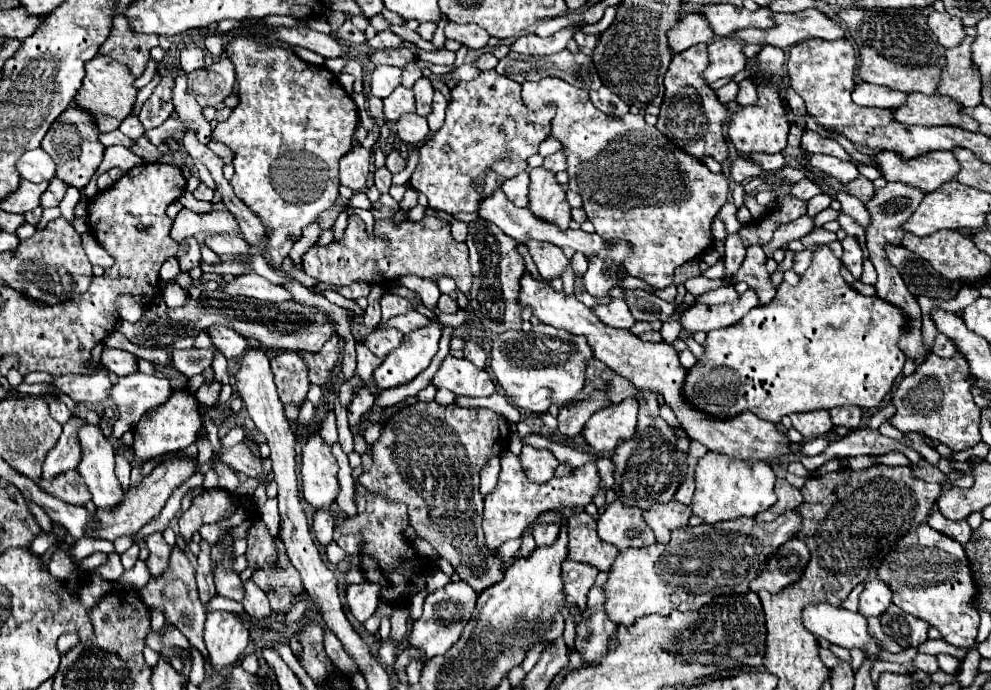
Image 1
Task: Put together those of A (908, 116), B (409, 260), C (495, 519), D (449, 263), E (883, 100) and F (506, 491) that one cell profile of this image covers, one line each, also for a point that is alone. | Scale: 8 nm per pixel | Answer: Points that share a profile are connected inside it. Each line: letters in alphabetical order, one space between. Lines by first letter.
A
B D
C F
E

